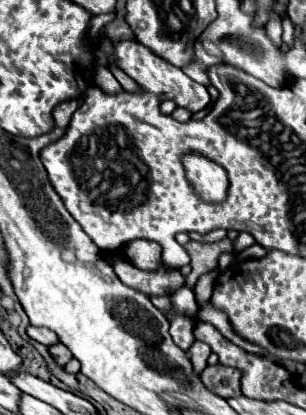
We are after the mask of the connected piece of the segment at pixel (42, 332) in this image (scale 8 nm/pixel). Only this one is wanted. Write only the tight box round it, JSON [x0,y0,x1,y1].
[27,325,59,346]

